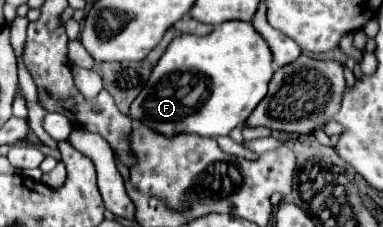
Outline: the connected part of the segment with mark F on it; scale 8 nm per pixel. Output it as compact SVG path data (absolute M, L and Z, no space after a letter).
M226 21L204 37L178 35L130 105L130 117L162 135L228 135L234 127L242 125L264 99L272 73L274 67L268 43L248 21Z

